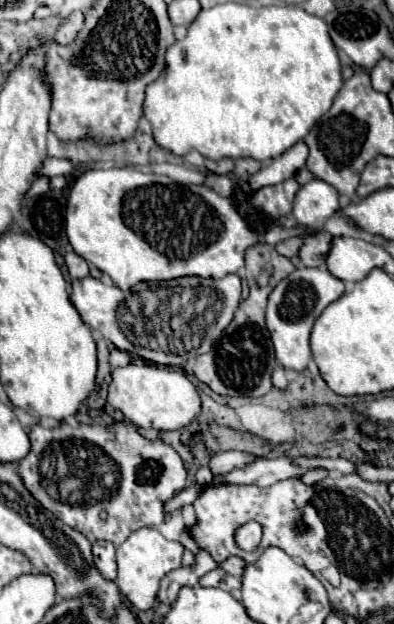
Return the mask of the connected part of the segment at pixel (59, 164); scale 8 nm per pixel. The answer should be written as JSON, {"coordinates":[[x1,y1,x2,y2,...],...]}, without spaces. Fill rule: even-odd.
{"coordinates":[[47,159,43,163,43,169,41,169,41,175,47,175,47,177,55,177,55,175,69,175,73,171,73,161,69,159]]}

